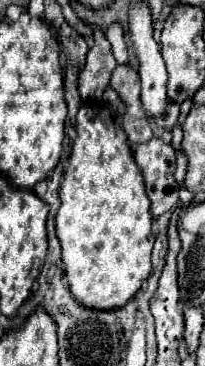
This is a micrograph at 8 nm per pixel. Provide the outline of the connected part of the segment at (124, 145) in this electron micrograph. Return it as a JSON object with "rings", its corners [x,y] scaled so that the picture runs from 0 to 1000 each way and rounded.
{"rings":[[[410,287],[371,314],[371,380],[332,429],[332,456],[293,505],[293,571],[273,582],[273,642],[302,669],[312,746],[341,801],[380,828],[449,844],[605,839],[683,790],[741,735],[741,593],[732,549],[702,522],[693,473],[673,467],[615,363],[576,336],[507,331],[488,303]]]}

